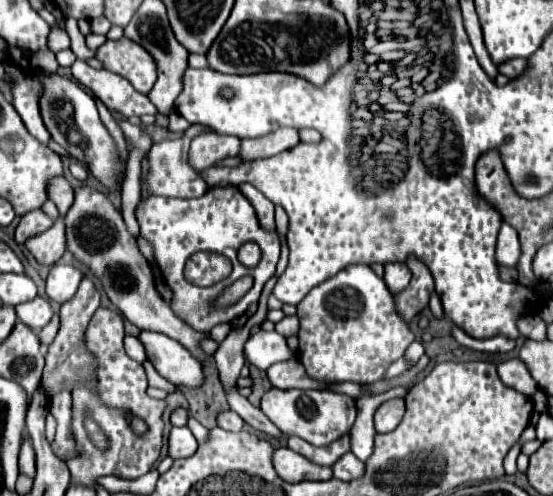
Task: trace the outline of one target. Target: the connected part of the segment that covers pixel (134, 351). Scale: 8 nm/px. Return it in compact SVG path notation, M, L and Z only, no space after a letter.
M124 336L124 348L126 348L126 352L128 352L130 358L134 358L138 362L146 360L146 350L144 350L144 346L142 346L142 342L138 338Z

